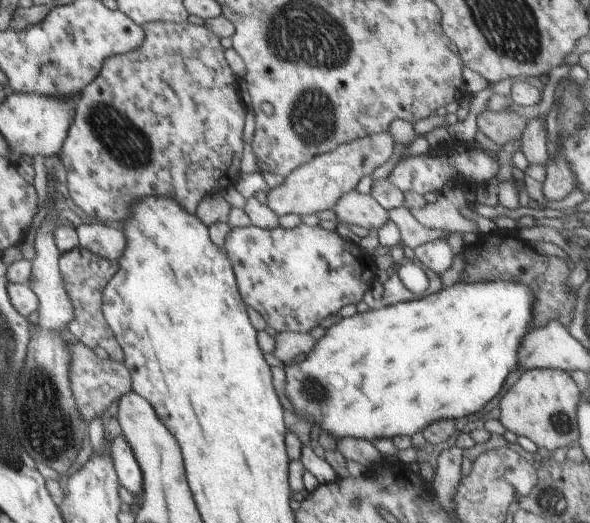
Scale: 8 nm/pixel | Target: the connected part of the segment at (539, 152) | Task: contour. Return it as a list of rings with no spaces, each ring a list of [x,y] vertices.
[[[531,118],[523,130],[520,152],[531,165],[544,166],[548,160],[545,125],[539,118]]]

